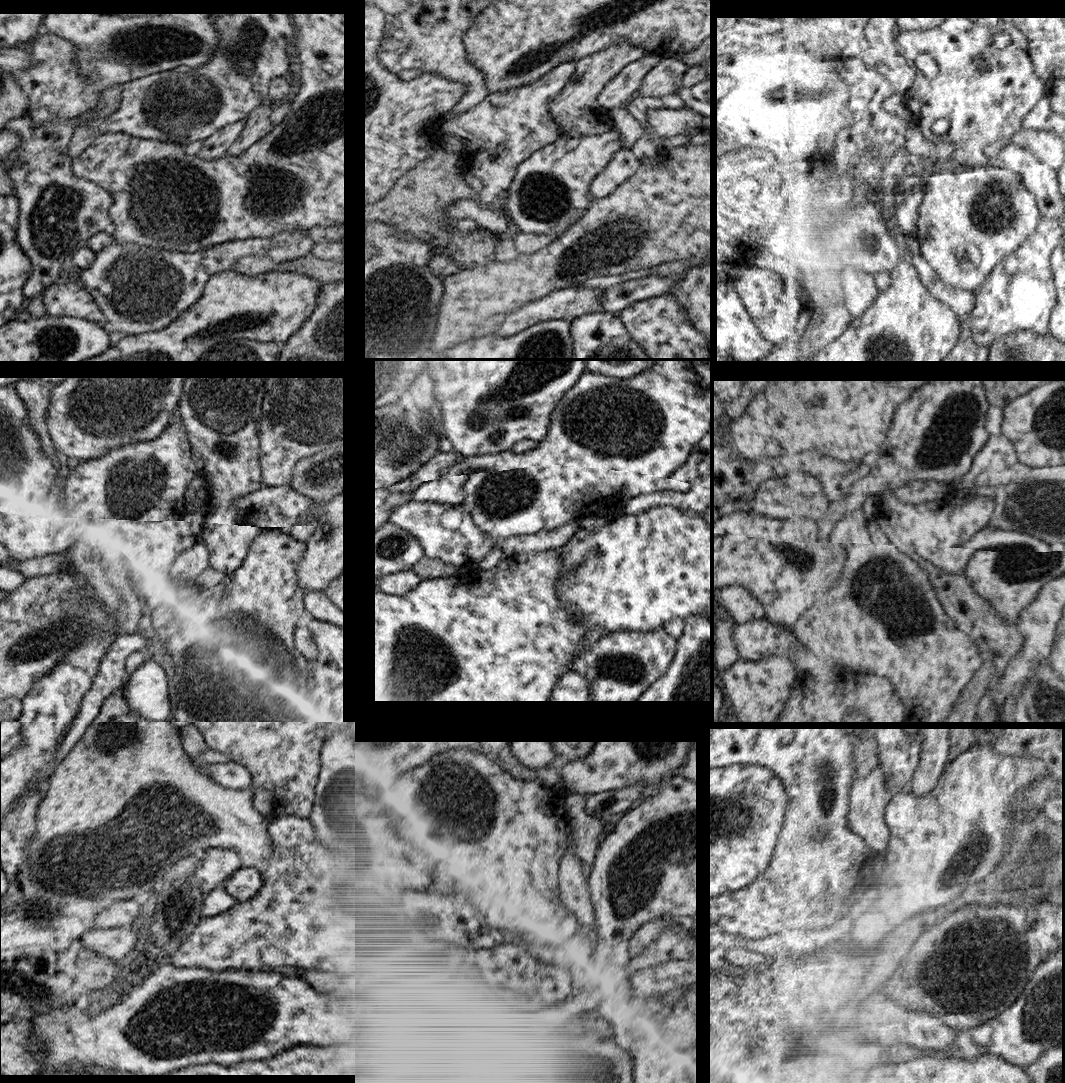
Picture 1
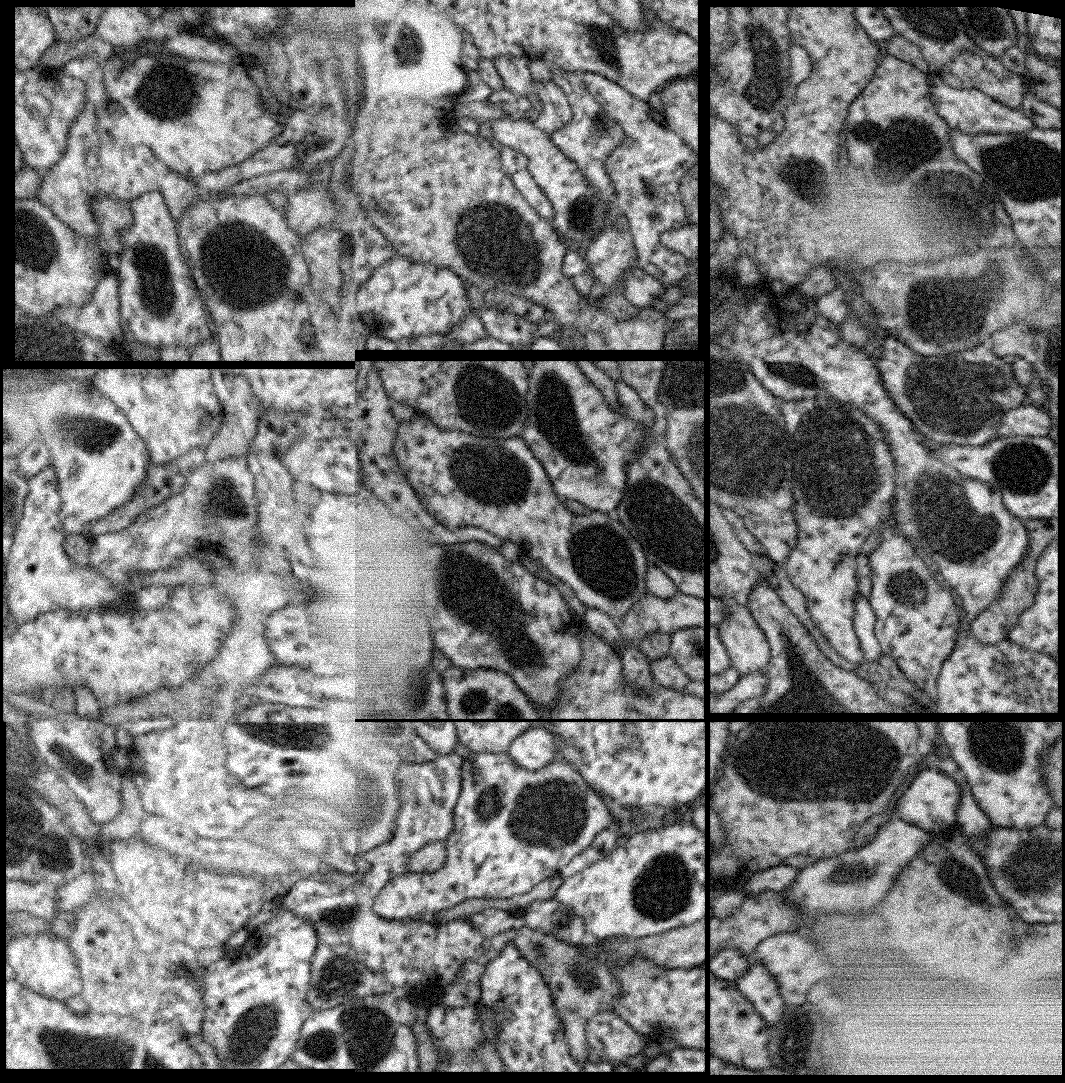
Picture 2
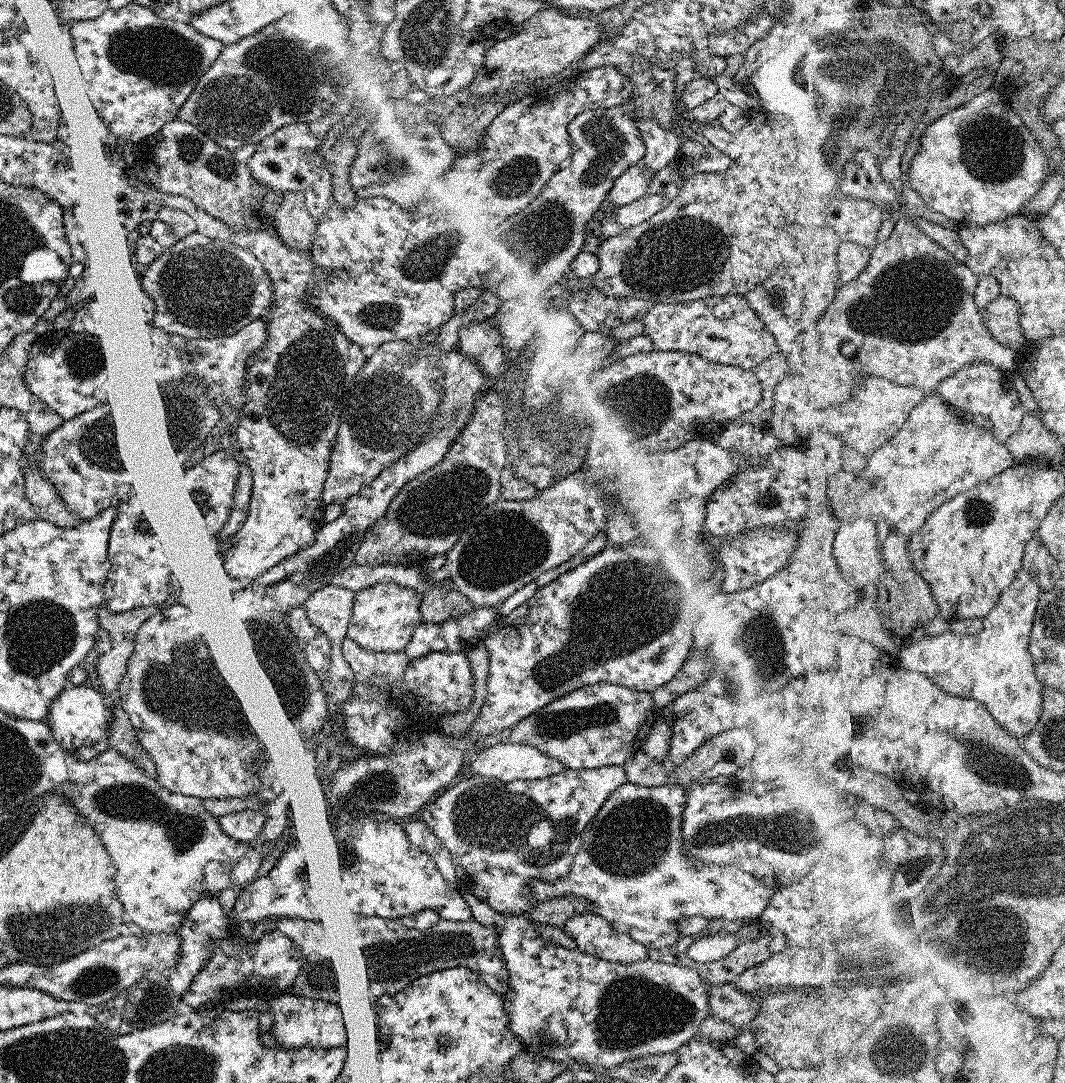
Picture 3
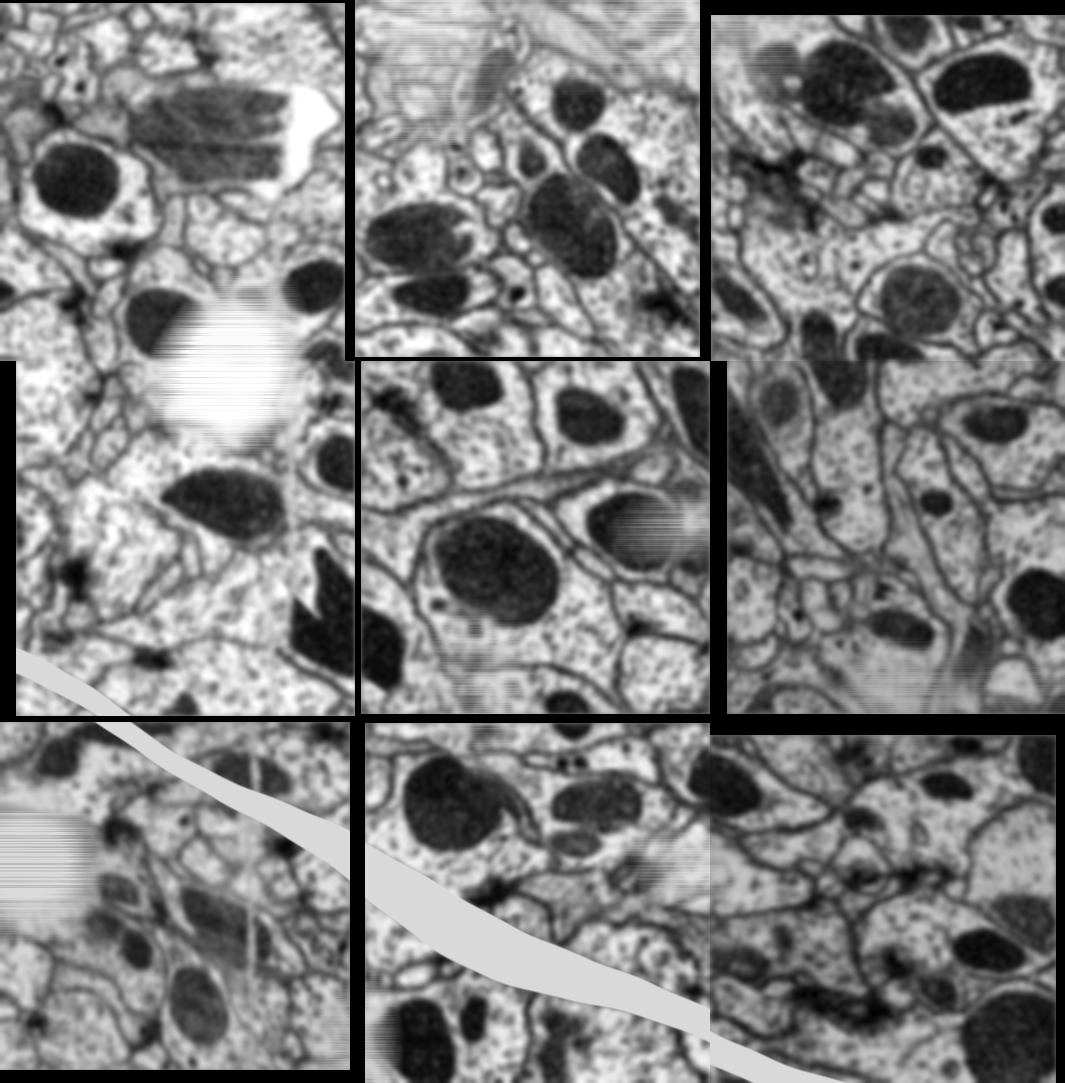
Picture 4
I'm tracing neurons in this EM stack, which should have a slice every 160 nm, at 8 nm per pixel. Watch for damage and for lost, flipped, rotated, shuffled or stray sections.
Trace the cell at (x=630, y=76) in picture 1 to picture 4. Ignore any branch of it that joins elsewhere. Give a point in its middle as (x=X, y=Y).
(x=484, y=150)

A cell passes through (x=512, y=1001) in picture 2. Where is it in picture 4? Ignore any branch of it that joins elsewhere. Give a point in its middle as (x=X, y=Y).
(x=604, y=1024)

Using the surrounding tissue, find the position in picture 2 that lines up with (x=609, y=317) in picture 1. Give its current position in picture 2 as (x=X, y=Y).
(x=494, y=337)

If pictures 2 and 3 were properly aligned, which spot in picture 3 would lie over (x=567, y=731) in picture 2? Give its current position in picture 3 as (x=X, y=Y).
(x=502, y=731)

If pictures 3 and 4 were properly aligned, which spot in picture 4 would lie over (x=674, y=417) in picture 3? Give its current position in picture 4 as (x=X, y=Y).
(x=423, y=386)

